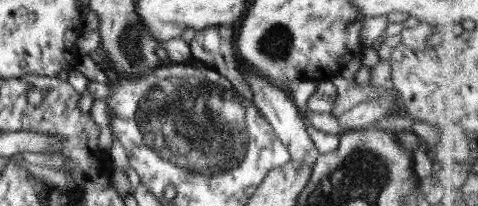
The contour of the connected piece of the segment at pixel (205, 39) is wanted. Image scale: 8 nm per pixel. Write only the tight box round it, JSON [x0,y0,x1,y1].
[189,25,253,99]

